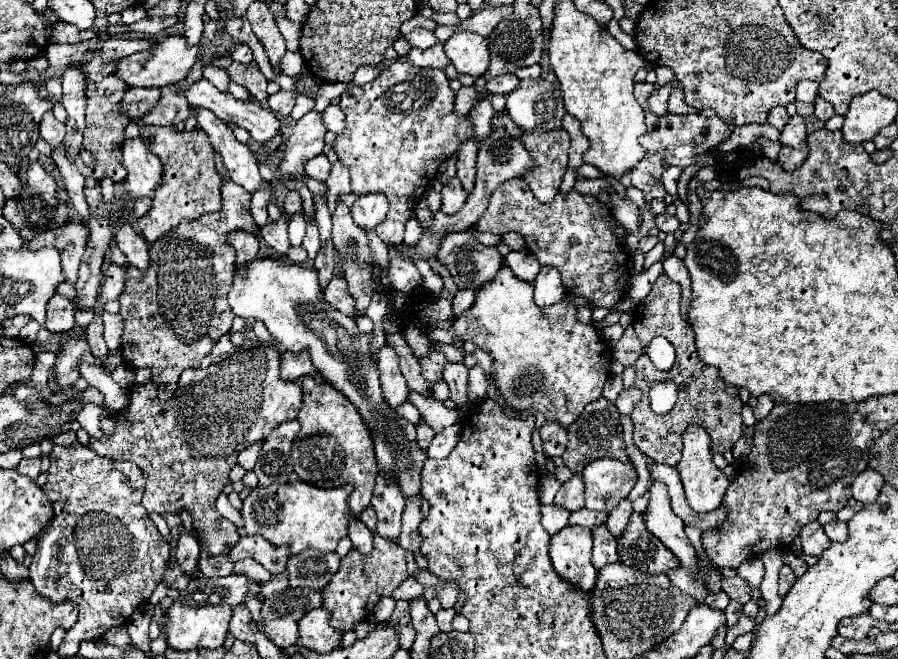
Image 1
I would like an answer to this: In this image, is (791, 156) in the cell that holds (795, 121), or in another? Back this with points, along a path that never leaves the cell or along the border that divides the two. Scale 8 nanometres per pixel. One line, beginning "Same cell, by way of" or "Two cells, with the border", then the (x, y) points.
Two cells, with the border (781, 145), (789, 146), (790, 148), (795, 148), (800, 146), (801, 143), (806, 142)

